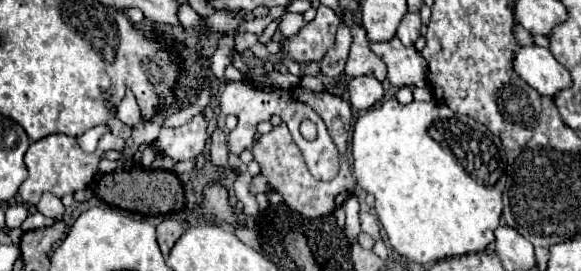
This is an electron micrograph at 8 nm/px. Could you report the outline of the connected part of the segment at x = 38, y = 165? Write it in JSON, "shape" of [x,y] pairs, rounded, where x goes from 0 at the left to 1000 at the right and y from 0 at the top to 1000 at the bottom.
{"shape":[[[189,487],[174,506],[160,568],[143,561],[136,524],[133,524],[133,509],[126,509],[126,502],[115,502],[115,494],[77,502],[77,509],[57,524],[50,539],[50,554],[43,561],[43,613],[50,627],[50,657],[36,679],[33,716],[36,716],[36,731],[43,745],[64,753],[74,708],[88,708],[98,731],[105,731],[112,716],[126,716],[129,701],[143,701],[143,694],[150,694],[160,672],[160,657],[167,642],[167,605],[170,605],[177,565],[193,550],[213,554],[213,542],[215,517]]]}

